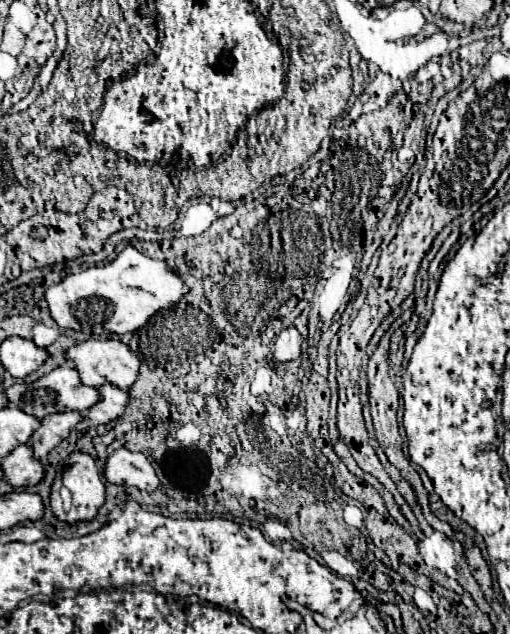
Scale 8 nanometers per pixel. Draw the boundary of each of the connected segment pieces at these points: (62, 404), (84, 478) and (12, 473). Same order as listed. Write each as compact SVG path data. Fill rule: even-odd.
M71 364L55 368L53 372L39 378L35 384L13 384L5 394L9 398L11 408L19 408L19 410L23 410L31 416L37 416L37 418L45 418L49 414L67 412L67 410L85 412L101 400L99 390L91 388L91 386L85 386L79 378L79 372L75 368L71 368Z
M73 452L71 460L73 462L67 468L61 468L57 472L57 478L55 478L53 490L51 490L53 514L59 520L69 522L69 524L79 522L79 520L93 520L97 510L105 502L105 484L101 480L101 472L99 472L95 460L89 454L83 454L83 452ZM65 494L69 494L69 500L65 498Z
M29 444L17 446L9 456L1 460L1 466L5 472L5 480L11 486L19 486L19 488L35 486L45 476L45 466L41 460L33 456L33 448Z

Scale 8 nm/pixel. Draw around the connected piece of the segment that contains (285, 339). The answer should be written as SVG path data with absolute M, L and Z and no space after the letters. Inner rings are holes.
M295 326L285 328L275 338L275 358L281 362L295 360L301 354L301 344L303 344L303 336L297 332L297 328Z

